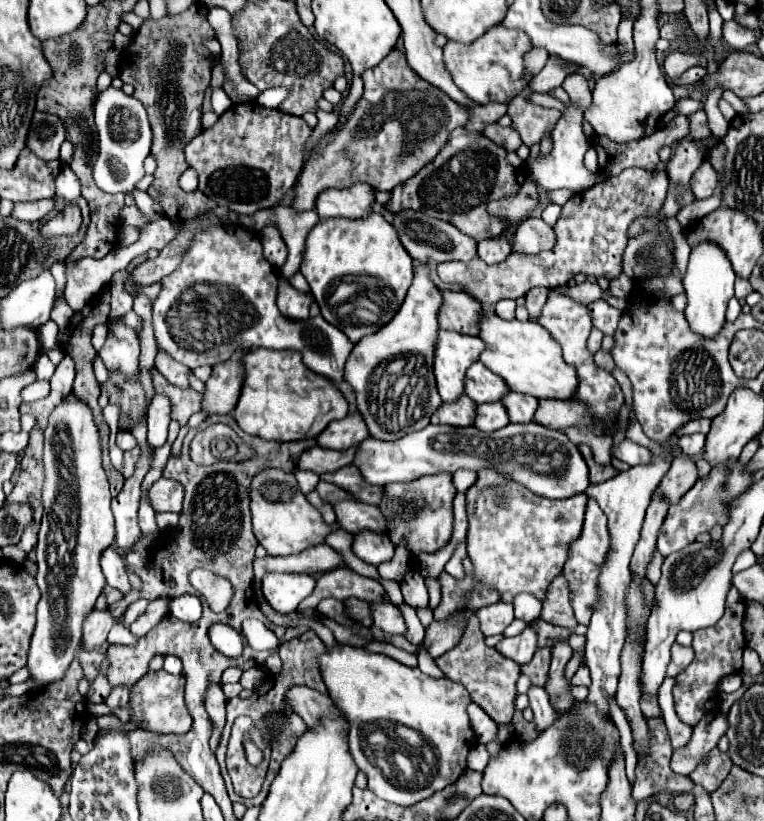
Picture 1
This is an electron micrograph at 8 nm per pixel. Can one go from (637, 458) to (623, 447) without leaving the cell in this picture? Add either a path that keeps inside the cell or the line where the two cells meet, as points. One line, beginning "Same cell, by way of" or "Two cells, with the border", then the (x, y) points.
Same cell, by way of (630, 452)

